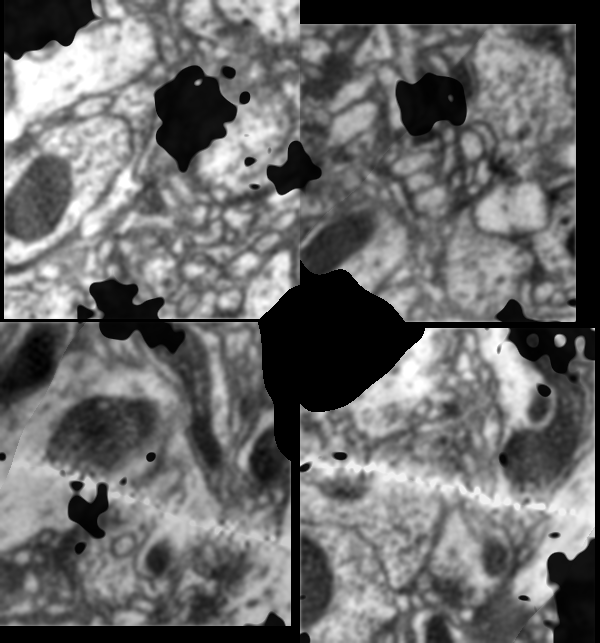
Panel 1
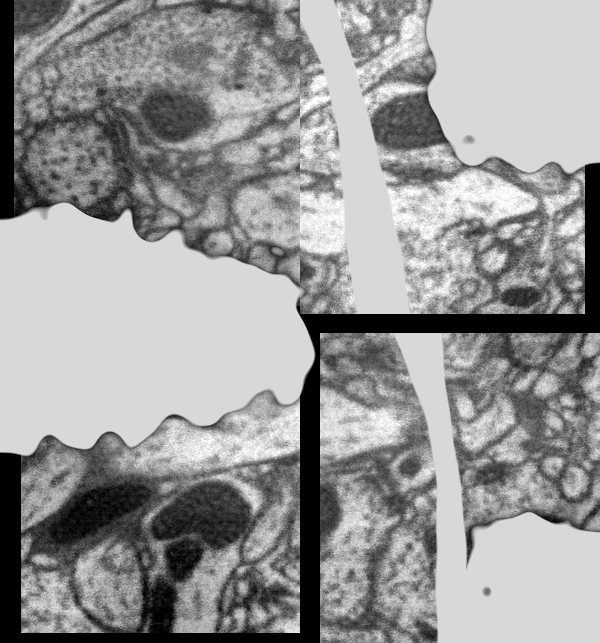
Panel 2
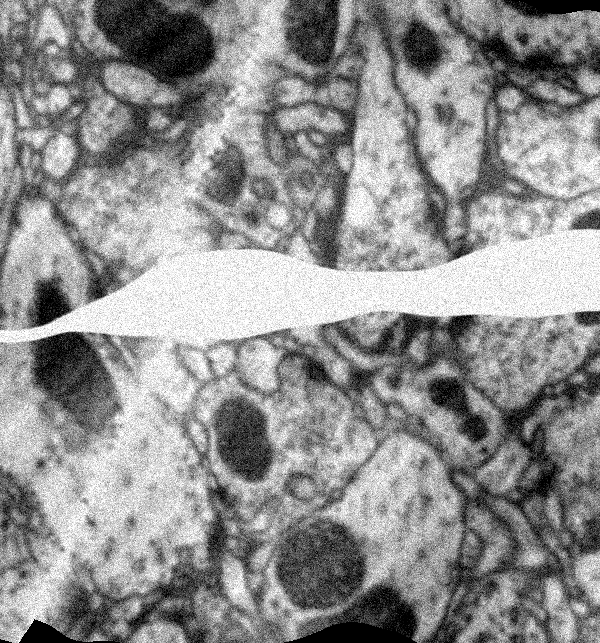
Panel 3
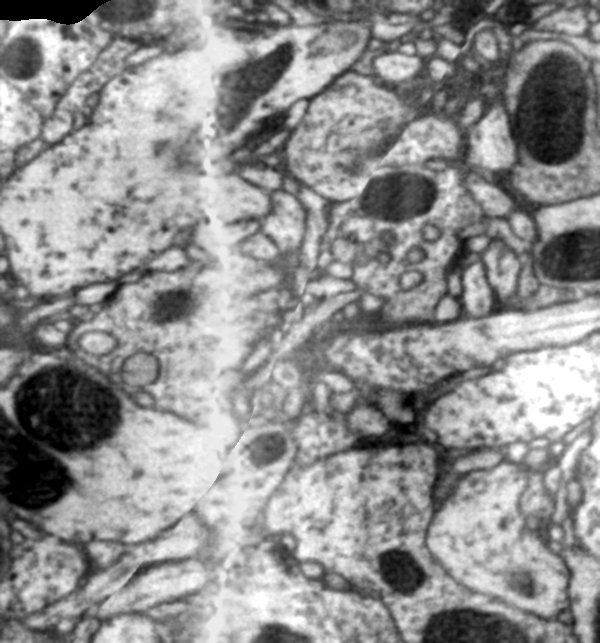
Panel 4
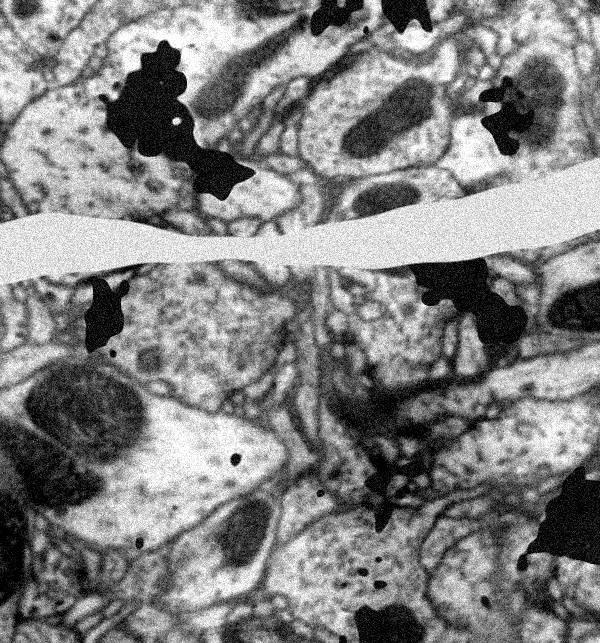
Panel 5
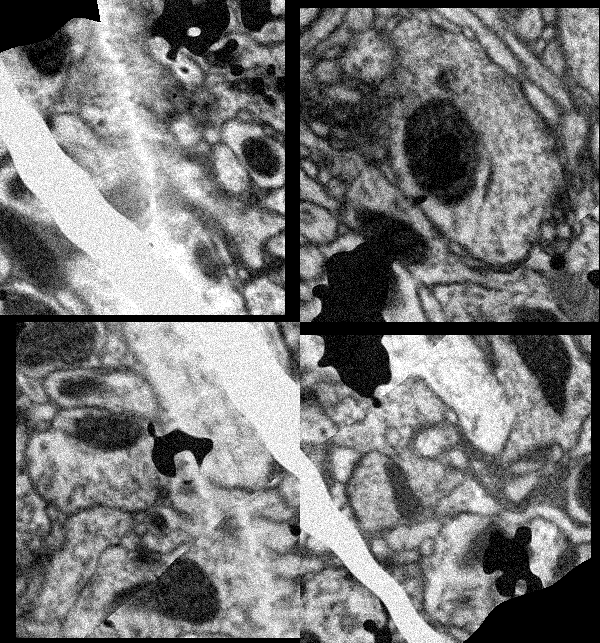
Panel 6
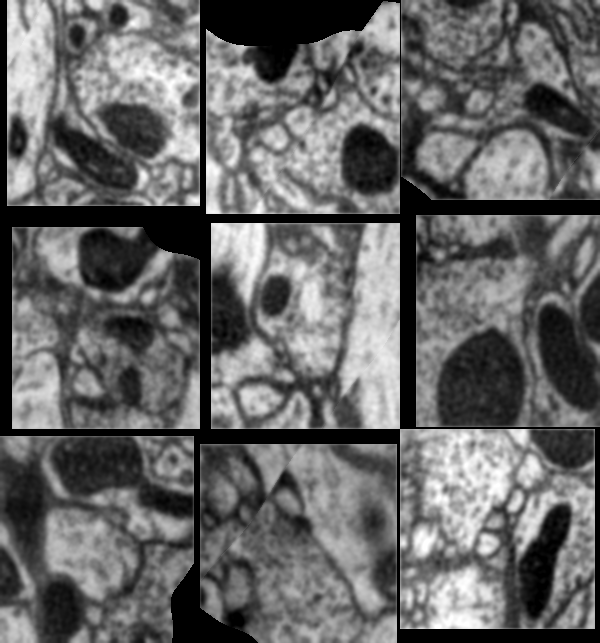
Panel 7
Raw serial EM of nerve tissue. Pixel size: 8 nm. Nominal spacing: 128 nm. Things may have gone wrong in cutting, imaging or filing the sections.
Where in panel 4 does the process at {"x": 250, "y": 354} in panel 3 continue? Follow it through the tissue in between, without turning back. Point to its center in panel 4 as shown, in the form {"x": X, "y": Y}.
{"x": 246, "y": 277}

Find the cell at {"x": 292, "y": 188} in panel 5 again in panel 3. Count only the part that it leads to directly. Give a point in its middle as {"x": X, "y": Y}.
{"x": 174, "y": 383}

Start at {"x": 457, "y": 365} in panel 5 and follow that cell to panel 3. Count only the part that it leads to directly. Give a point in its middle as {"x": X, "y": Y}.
{"x": 290, "y": 120}

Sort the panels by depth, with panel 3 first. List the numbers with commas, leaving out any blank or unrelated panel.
3, 4, 5, 1, 2, 6, 7

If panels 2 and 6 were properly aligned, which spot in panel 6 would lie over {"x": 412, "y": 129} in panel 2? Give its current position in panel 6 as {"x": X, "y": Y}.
{"x": 530, "y": 341}

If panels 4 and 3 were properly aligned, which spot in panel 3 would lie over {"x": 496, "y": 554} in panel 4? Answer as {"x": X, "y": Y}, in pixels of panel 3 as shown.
{"x": 591, "y": 145}

